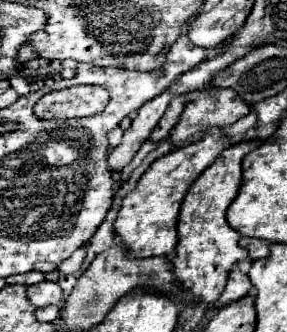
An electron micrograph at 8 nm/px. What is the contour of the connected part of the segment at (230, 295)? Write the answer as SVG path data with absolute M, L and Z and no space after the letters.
M234 267L228 275L228 283L226 283L226 289L224 293L220 295L218 303L216 305L228 305L228 303L234 303L238 299L242 299L244 295L248 295L248 291L252 289L252 283L248 279L248 275L244 275L238 267Z

